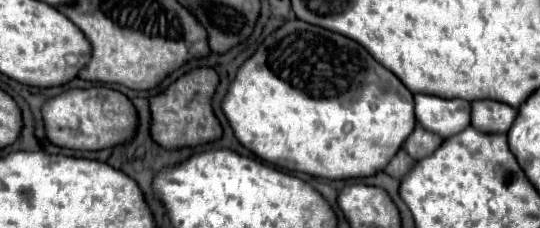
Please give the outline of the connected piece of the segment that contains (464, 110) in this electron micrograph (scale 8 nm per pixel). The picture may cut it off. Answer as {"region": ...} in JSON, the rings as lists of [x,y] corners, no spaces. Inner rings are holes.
{"region":[[[414,95],[416,119],[424,129],[440,135],[442,139],[470,127],[470,103],[462,99],[440,99],[434,95]]]}

